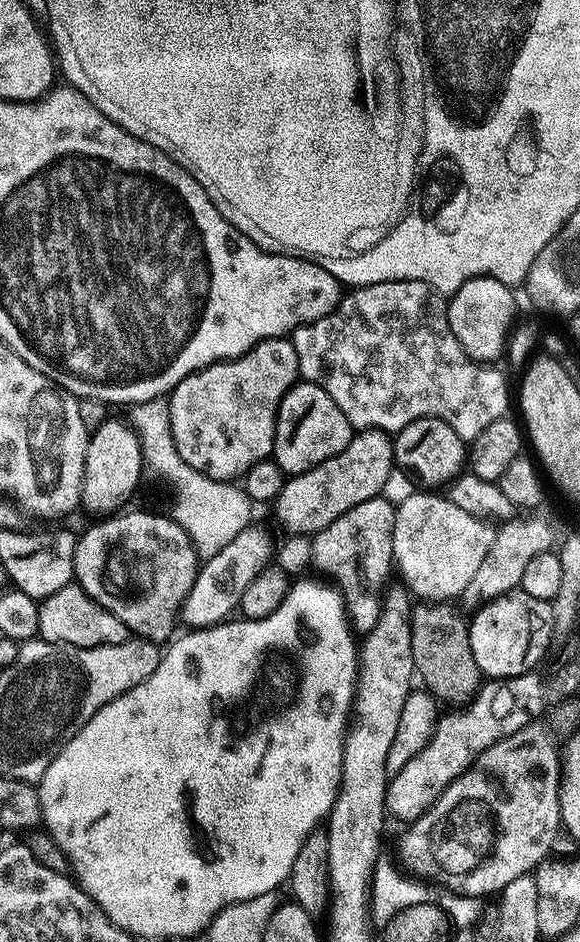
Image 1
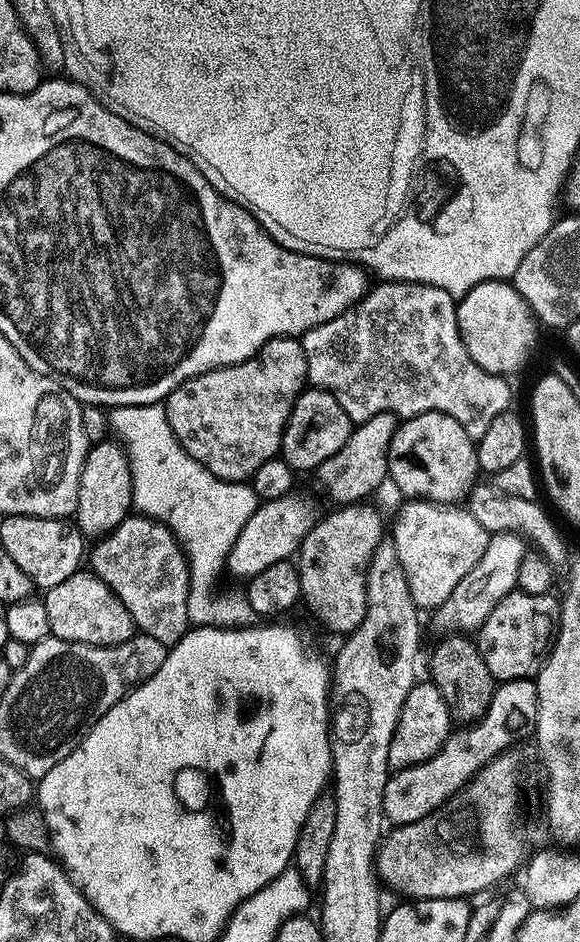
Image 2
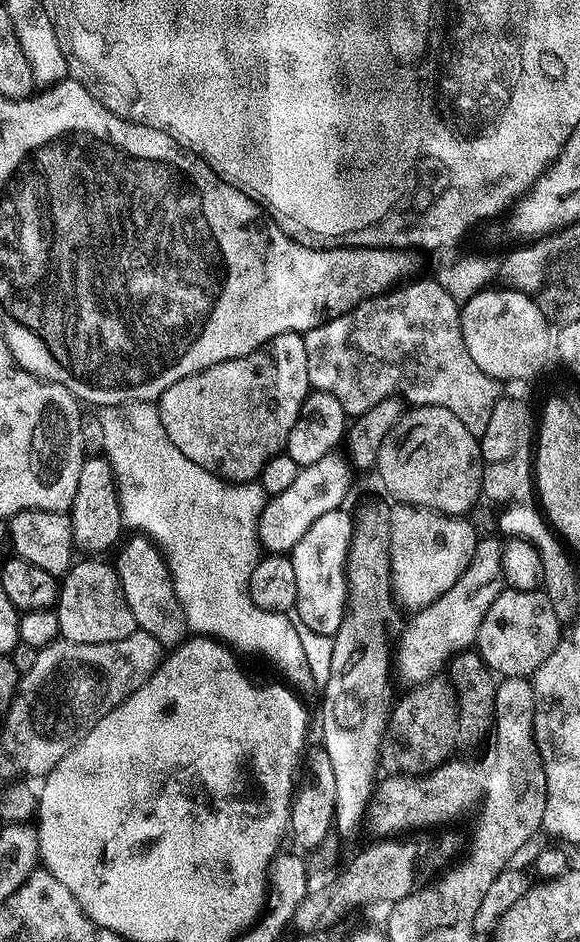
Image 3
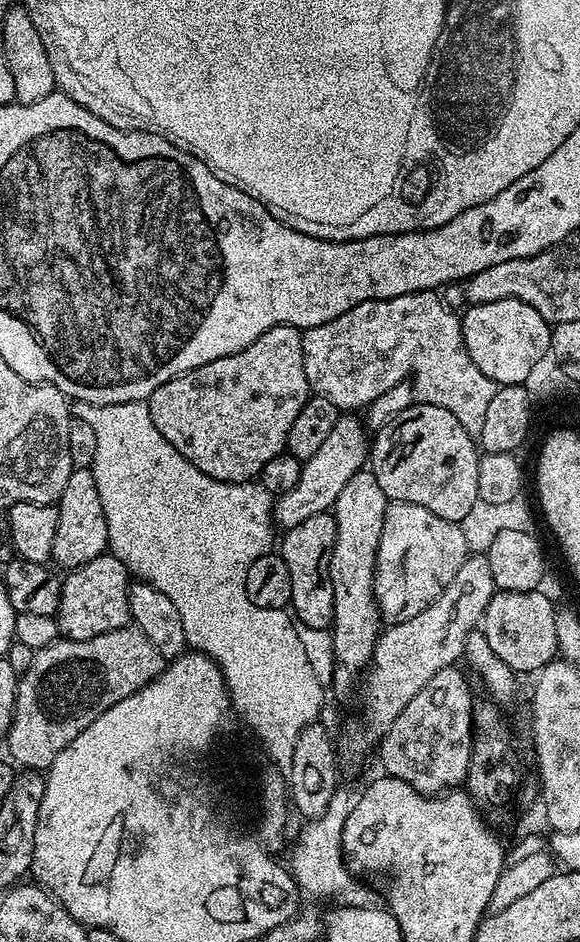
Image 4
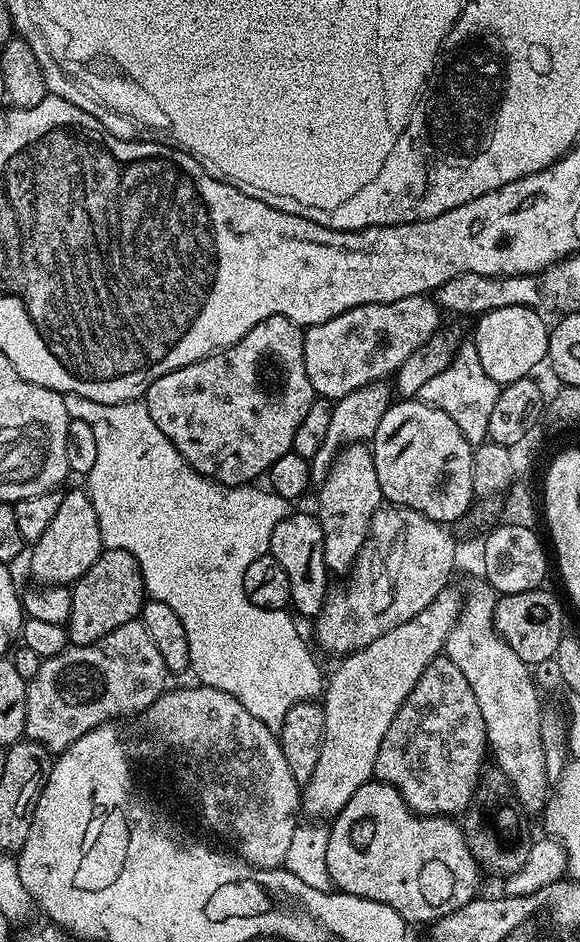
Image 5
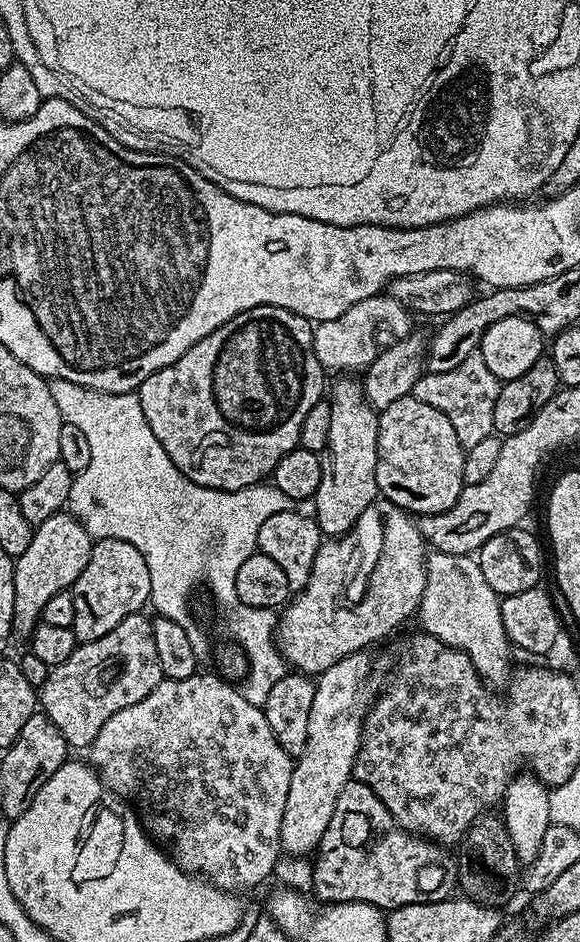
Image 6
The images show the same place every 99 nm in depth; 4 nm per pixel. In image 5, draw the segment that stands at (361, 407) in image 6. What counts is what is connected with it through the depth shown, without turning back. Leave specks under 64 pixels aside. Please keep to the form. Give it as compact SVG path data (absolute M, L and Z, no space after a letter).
M367 443L341 447L340 455L332 463L327 480L319 487L320 512L318 519L324 535L324 553L329 573L351 573L364 543L372 535L372 516L382 507L378 486L378 470L374 470L374 458Z

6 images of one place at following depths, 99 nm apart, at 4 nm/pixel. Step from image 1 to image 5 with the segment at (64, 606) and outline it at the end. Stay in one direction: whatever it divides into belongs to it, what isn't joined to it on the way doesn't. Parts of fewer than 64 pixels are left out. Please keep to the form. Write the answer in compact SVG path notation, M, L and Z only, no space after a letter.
M109 548L71 585L72 605L66 625L72 644L92 644L98 638L118 630L126 622L137 619L146 603L144 579L138 562L126 550Z

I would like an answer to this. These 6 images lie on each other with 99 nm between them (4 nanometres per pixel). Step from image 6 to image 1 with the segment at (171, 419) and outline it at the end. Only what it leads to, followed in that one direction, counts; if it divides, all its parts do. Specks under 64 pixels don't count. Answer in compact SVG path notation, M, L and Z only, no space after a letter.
M288 338L263 340L253 346L250 351L244 352L234 360L221 360L210 365L209 368L191 372L186 378L182 378L182 382L178 382L178 386L173 388L170 395L167 397L168 409L170 410L170 426L172 427L172 433L174 434L174 446L182 458L182 462L186 462L186 466L198 470L203 476L209 476L212 480L232 482L237 478L243 478L250 470L250 466L254 466L258 462L262 462L271 457L272 447L274 446L274 430L276 429L278 406L282 402L282 398L285 394L287 394L300 379L301 374L300 367L298 366L298 354L294 350L291 339Z

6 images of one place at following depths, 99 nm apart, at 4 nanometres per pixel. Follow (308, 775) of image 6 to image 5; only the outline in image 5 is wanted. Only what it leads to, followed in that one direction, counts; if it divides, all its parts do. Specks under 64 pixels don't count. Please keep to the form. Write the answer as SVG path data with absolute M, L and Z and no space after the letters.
M455 586L443 588L434 602L410 622L394 626L382 638L374 638L364 648L341 659L332 677L327 677L322 692L324 737L322 754L314 774L302 788L302 812L316 822L331 821L354 798L354 790L373 779L378 750L390 722L398 714L402 702L414 690L418 678L430 662L445 651L448 636L459 622L465 597Z

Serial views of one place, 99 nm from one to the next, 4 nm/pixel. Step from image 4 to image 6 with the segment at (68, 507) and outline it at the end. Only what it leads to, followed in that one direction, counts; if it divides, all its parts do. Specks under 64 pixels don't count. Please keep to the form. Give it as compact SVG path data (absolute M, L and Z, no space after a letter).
M71 511L56 512L46 522L35 525L30 546L22 555L15 557L12 577L14 578L14 618L12 630L17 637L31 637L37 624L41 623L40 615L46 610L46 602L54 598L54 594L67 592L72 584L86 570L86 562L90 562L90 554L94 538L84 528L84 523L77 520Z

